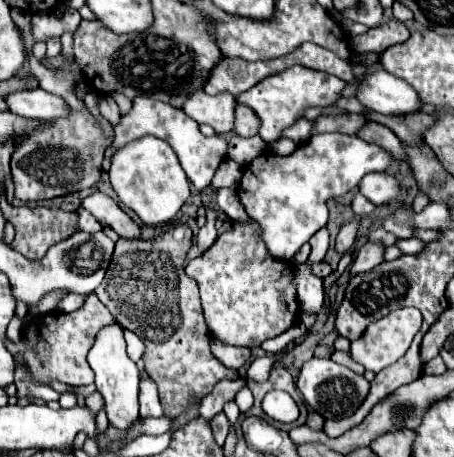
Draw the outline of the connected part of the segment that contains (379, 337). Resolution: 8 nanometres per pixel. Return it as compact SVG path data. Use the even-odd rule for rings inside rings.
M404 307L404 309L390 311L386 317L378 319L376 323L372 323L372 325L364 331L364 335L362 335L360 339L352 341L352 345L350 345L350 357L352 357L356 363L364 365L368 371L378 373L378 371L382 371L384 367L396 363L396 361L408 351L408 347L410 347L414 335L418 333L420 325L422 325L422 313L420 313L416 307Z

